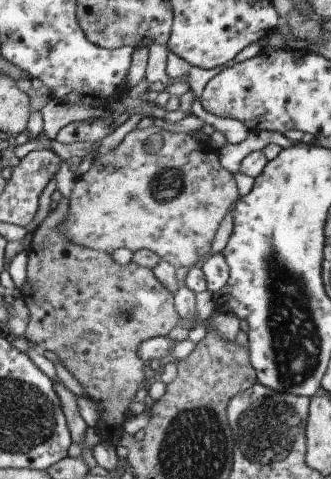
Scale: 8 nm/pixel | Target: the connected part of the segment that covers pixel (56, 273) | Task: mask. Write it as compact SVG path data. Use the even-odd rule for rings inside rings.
M60 197L59 201L57 201L56 208L49 210L43 221L31 232L30 245L28 250L25 251L27 253L25 269L26 281L24 281L24 285L18 288L19 295L29 311L29 320L23 337L39 352L51 351L56 355L58 361L64 366L64 369L77 380L76 382L81 384L84 395L92 402L92 405L98 413L99 419L93 428L96 429L96 433L99 436L99 443L115 443L118 447L119 443L124 438L122 429L123 423L128 419L128 415L126 415L129 413L128 404L134 401L134 397L136 397L139 388L151 377L147 369L147 364L138 357L138 351L136 351L136 349L138 349L138 345L144 343L146 339L158 336L162 337L170 333L170 329L174 329L174 326L178 324L179 315L176 313L173 306L172 293L154 277L154 273L152 273L150 268L136 265L134 262L119 265L112 260L111 254L95 249L88 249L87 247L80 247L80 245L74 245L74 243L70 243L70 241L58 231L58 225L66 219L66 213L68 213L67 202L66 197Z

